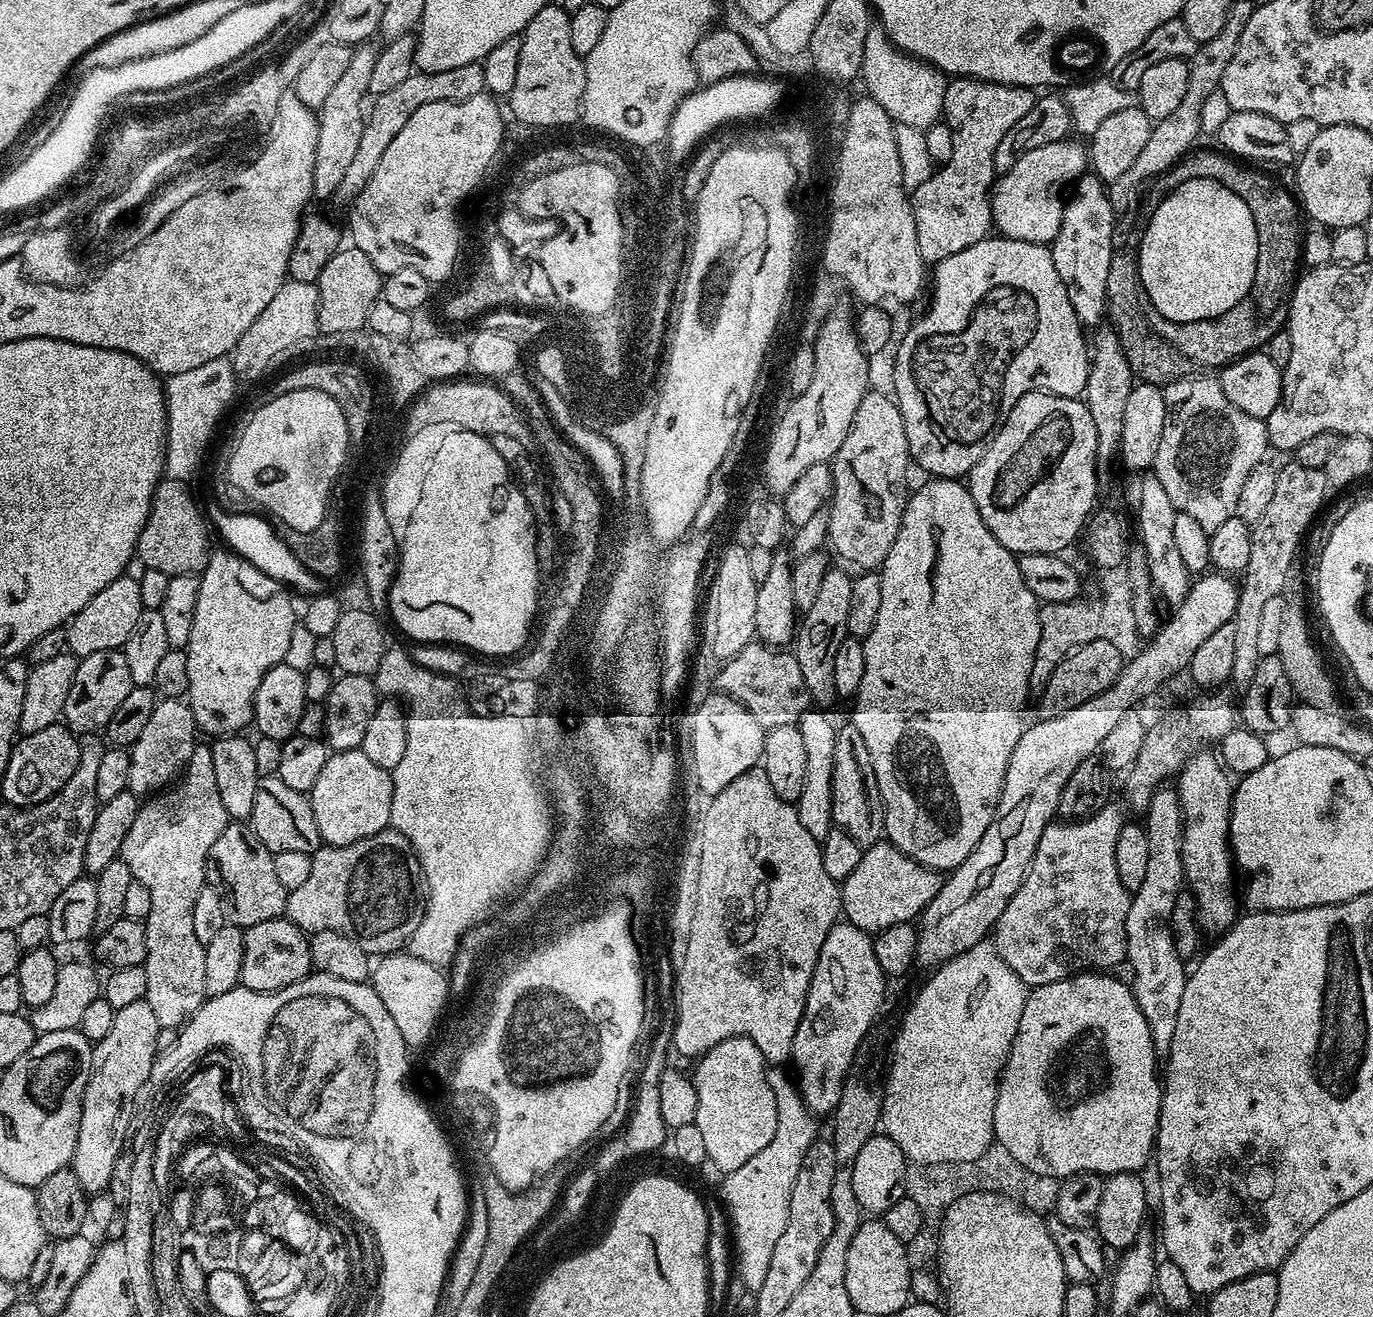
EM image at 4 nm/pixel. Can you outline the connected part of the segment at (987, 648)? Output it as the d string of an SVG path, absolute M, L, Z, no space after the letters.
M932 478L927 482L929 484L922 485L917 492L915 489L909 495L901 528L884 564L878 569L882 582L882 607L878 610L874 630L863 637L866 674L862 674L862 686L858 686L854 697L856 705L852 708L850 723L856 727L858 734L862 734L866 750L870 750L870 762L874 762L874 774L878 778L878 790L884 803L884 836L887 843L902 850L922 866L947 874L970 858L974 846L978 846L982 834L986 834L986 826L990 826L1000 801L1006 766L1010 766L1010 754L1014 754L1014 746L1018 746L1018 738L1022 738L1024 733L1026 719L1023 708L1030 695L1028 683L1030 670L1034 666L1034 650L1038 650L1040 609L1030 586L1022 582L1019 559L1006 550L1006 546L1002 546L994 534L990 534L967 487L960 480Z

